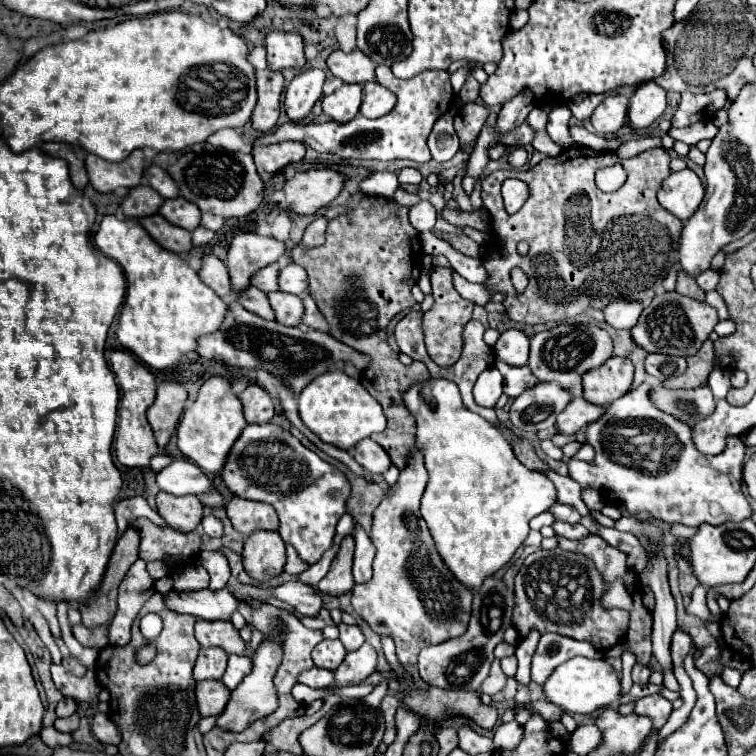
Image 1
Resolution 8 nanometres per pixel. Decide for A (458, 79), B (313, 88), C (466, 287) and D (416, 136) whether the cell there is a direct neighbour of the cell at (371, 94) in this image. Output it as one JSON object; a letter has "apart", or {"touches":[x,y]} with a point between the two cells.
{"A":"apart","B":"apart","C":"apart","D":{"touches":[390,110]}}

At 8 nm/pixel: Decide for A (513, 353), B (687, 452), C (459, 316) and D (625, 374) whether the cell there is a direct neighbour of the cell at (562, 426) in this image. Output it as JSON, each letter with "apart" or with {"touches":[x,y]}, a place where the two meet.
{"A":"apart","B":{"touches":[597,419]},"C":"apart","D":{"touches":[592,402]}}

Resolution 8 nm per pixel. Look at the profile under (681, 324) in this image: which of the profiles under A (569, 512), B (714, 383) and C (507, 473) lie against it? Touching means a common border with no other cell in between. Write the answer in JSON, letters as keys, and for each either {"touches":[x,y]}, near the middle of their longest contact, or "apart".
{"A":"apart","B":"apart","C":"apart"}

